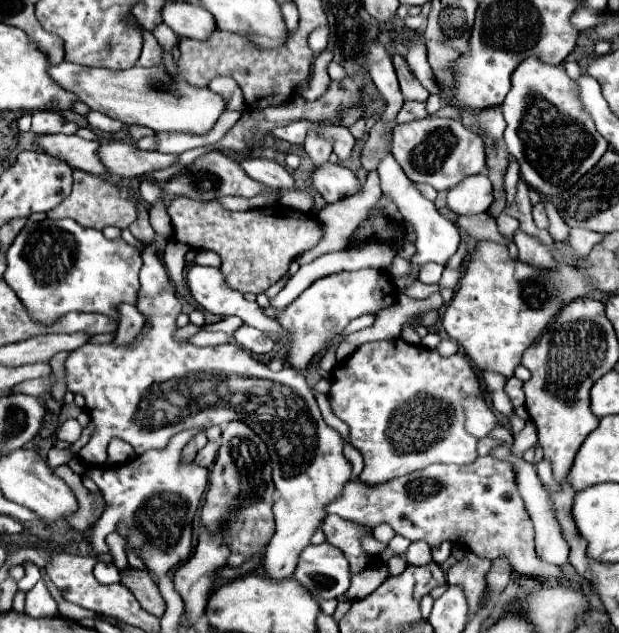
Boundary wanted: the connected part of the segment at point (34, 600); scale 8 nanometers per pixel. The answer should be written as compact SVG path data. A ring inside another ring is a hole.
M39 581L29 593L27 593L27 601L25 601L25 613L31 617L53 617L59 615L57 611L57 603L51 597L51 593L47 591L45 583Z

